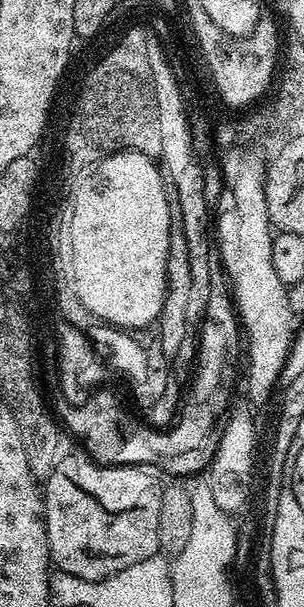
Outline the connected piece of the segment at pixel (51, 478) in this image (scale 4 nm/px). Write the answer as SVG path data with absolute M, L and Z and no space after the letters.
M82 453L66 454L56 461L55 469L45 479L43 494L52 563L64 574L84 578L86 582L99 582L133 564L141 564L141 560L156 557L160 553L157 523L161 516L163 486L151 475L154 473L130 464L106 467Z

